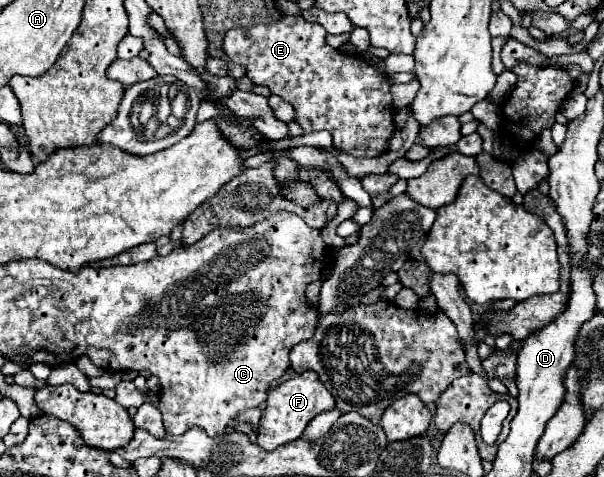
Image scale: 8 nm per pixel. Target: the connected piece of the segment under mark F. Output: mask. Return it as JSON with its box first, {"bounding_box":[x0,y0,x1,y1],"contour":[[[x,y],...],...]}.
{"bounding_box":[256,371,334,451],"contour":[[[304,371],[302,375],[296,375],[296,377],[288,379],[288,381],[284,381],[276,389],[270,389],[266,405],[268,407],[266,407],[264,415],[262,415],[262,423],[260,423],[260,429],[258,429],[258,441],[256,443],[266,451],[274,451],[280,445],[296,441],[302,435],[302,431],[306,429],[306,425],[316,415],[320,415],[322,411],[332,409],[334,407],[334,397],[320,383],[316,373]]]}

